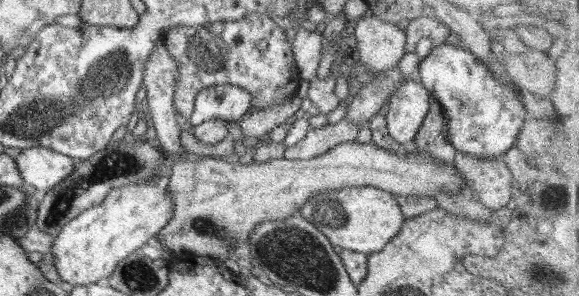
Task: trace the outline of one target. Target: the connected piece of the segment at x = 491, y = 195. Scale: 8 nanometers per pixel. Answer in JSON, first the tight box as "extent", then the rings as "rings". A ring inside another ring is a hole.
{"extent":[454,152,513,209],"rings":[[[457,152],[454,166],[467,181],[467,188],[479,202],[491,209],[502,209],[509,204],[513,175],[505,162],[504,155],[482,159]]]}

